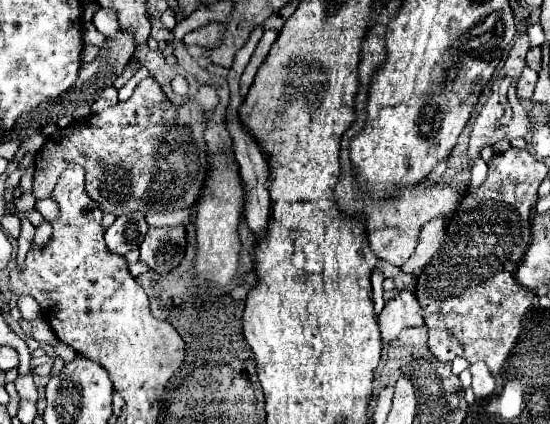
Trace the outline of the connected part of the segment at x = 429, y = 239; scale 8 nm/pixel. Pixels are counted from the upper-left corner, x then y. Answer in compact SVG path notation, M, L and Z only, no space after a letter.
M433 219L421 227L419 233L419 245L415 253L409 257L409 261L401 267L407 273L415 273L415 277L421 273L421 269L437 255L441 245L445 243L445 219Z

